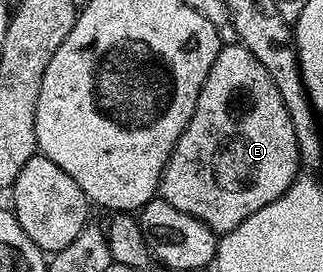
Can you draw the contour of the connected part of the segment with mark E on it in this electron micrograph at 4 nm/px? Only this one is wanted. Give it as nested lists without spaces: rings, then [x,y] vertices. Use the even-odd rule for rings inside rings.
[[[241,44],[234,45],[224,45],[220,49],[217,60],[213,60],[213,68],[209,68],[209,72],[205,76],[205,84],[197,96],[197,104],[195,105],[193,116],[189,120],[185,132],[181,132],[181,136],[175,145],[175,150],[169,156],[167,166],[163,170],[163,179],[159,181],[159,194],[173,208],[177,208],[177,212],[185,212],[189,216],[201,220],[219,236],[228,234],[230,230],[235,230],[237,224],[249,220],[249,216],[253,216],[253,212],[261,212],[261,208],[265,208],[265,204],[273,204],[273,200],[280,198],[301,174],[297,136],[293,132],[293,124],[289,120],[289,112],[283,109],[281,92],[277,92],[277,84],[273,84],[269,72],[263,67],[261,60],[257,60],[257,56],[253,56],[253,52],[249,52],[249,48],[245,48]]]

